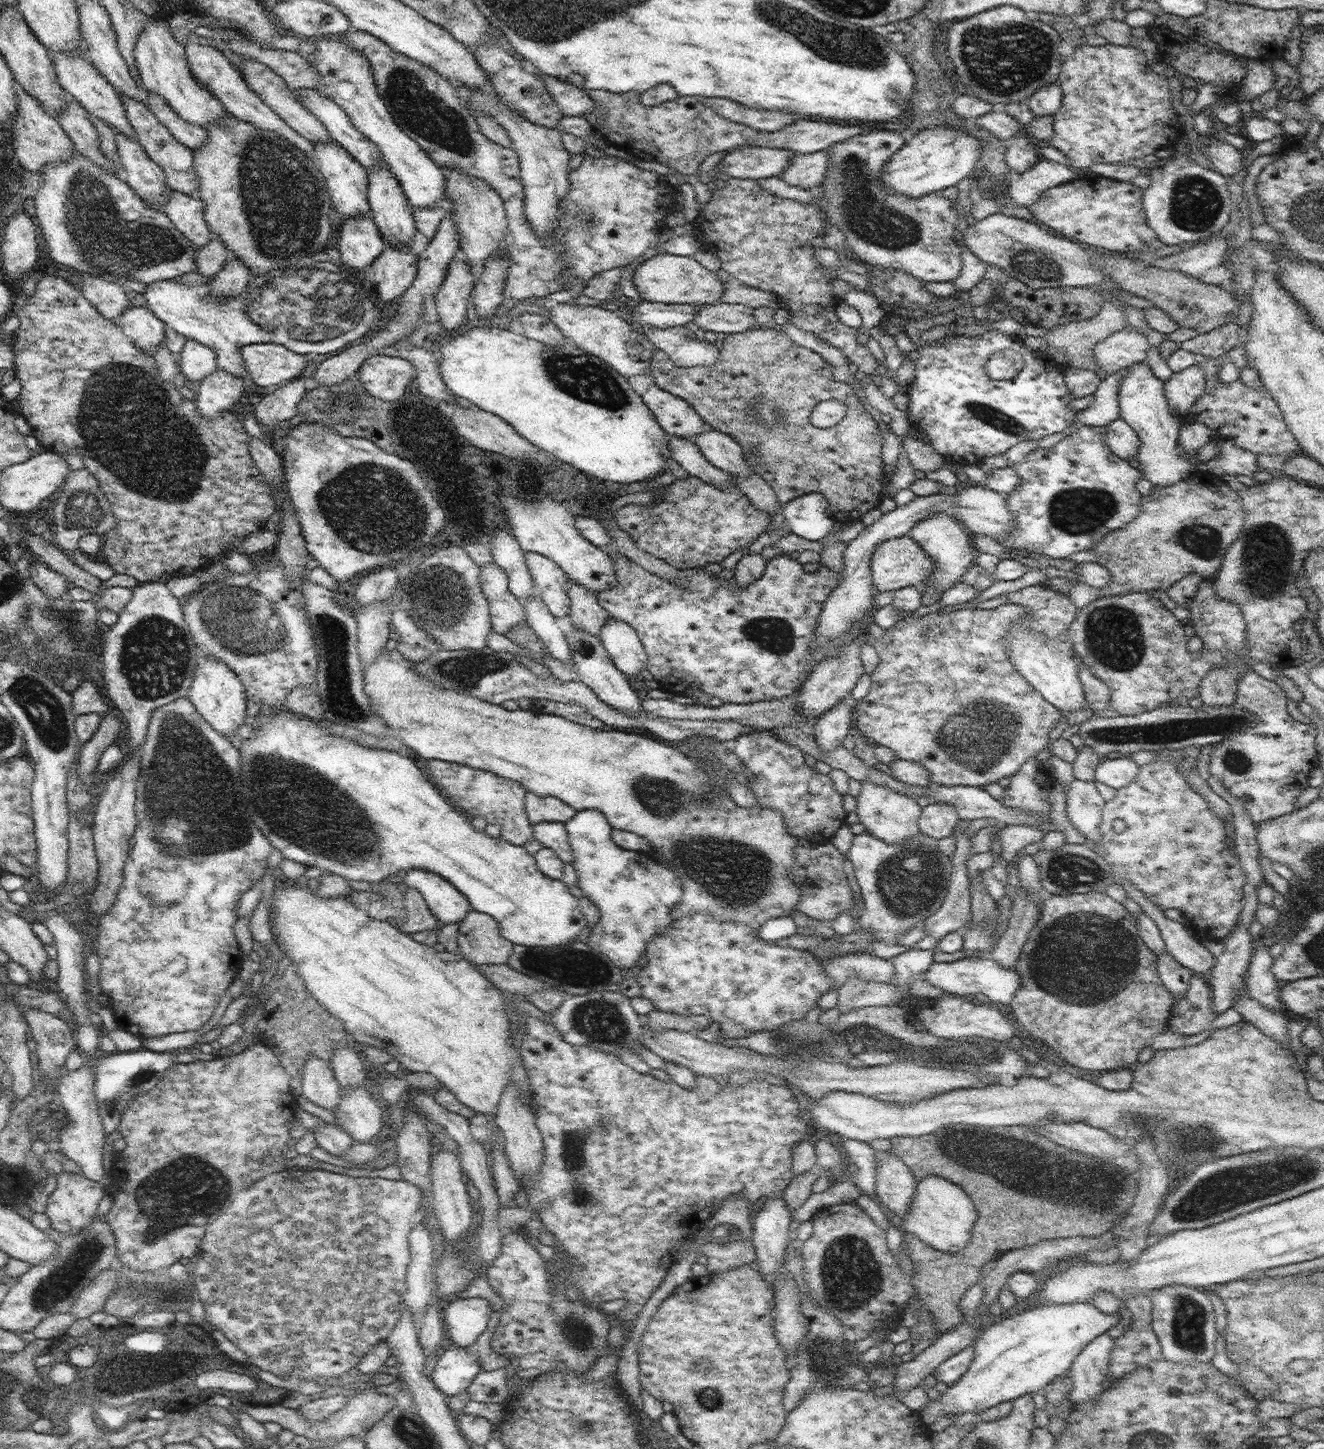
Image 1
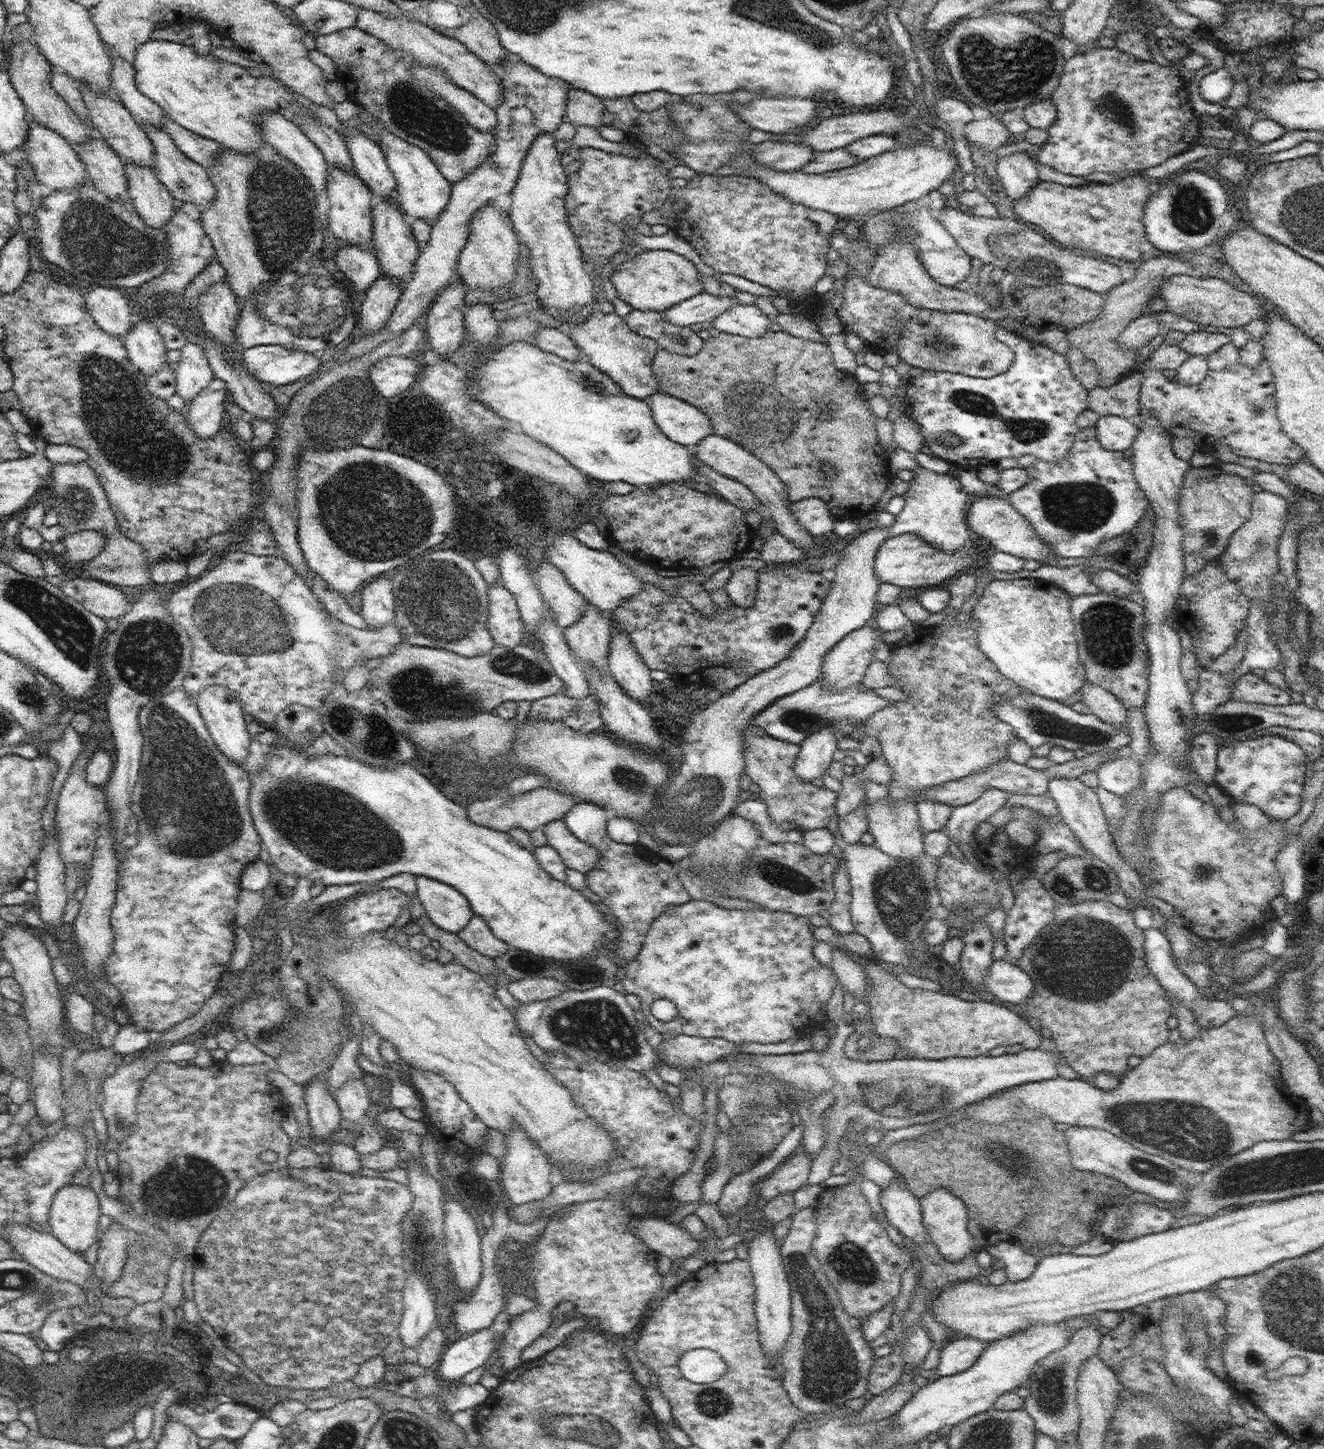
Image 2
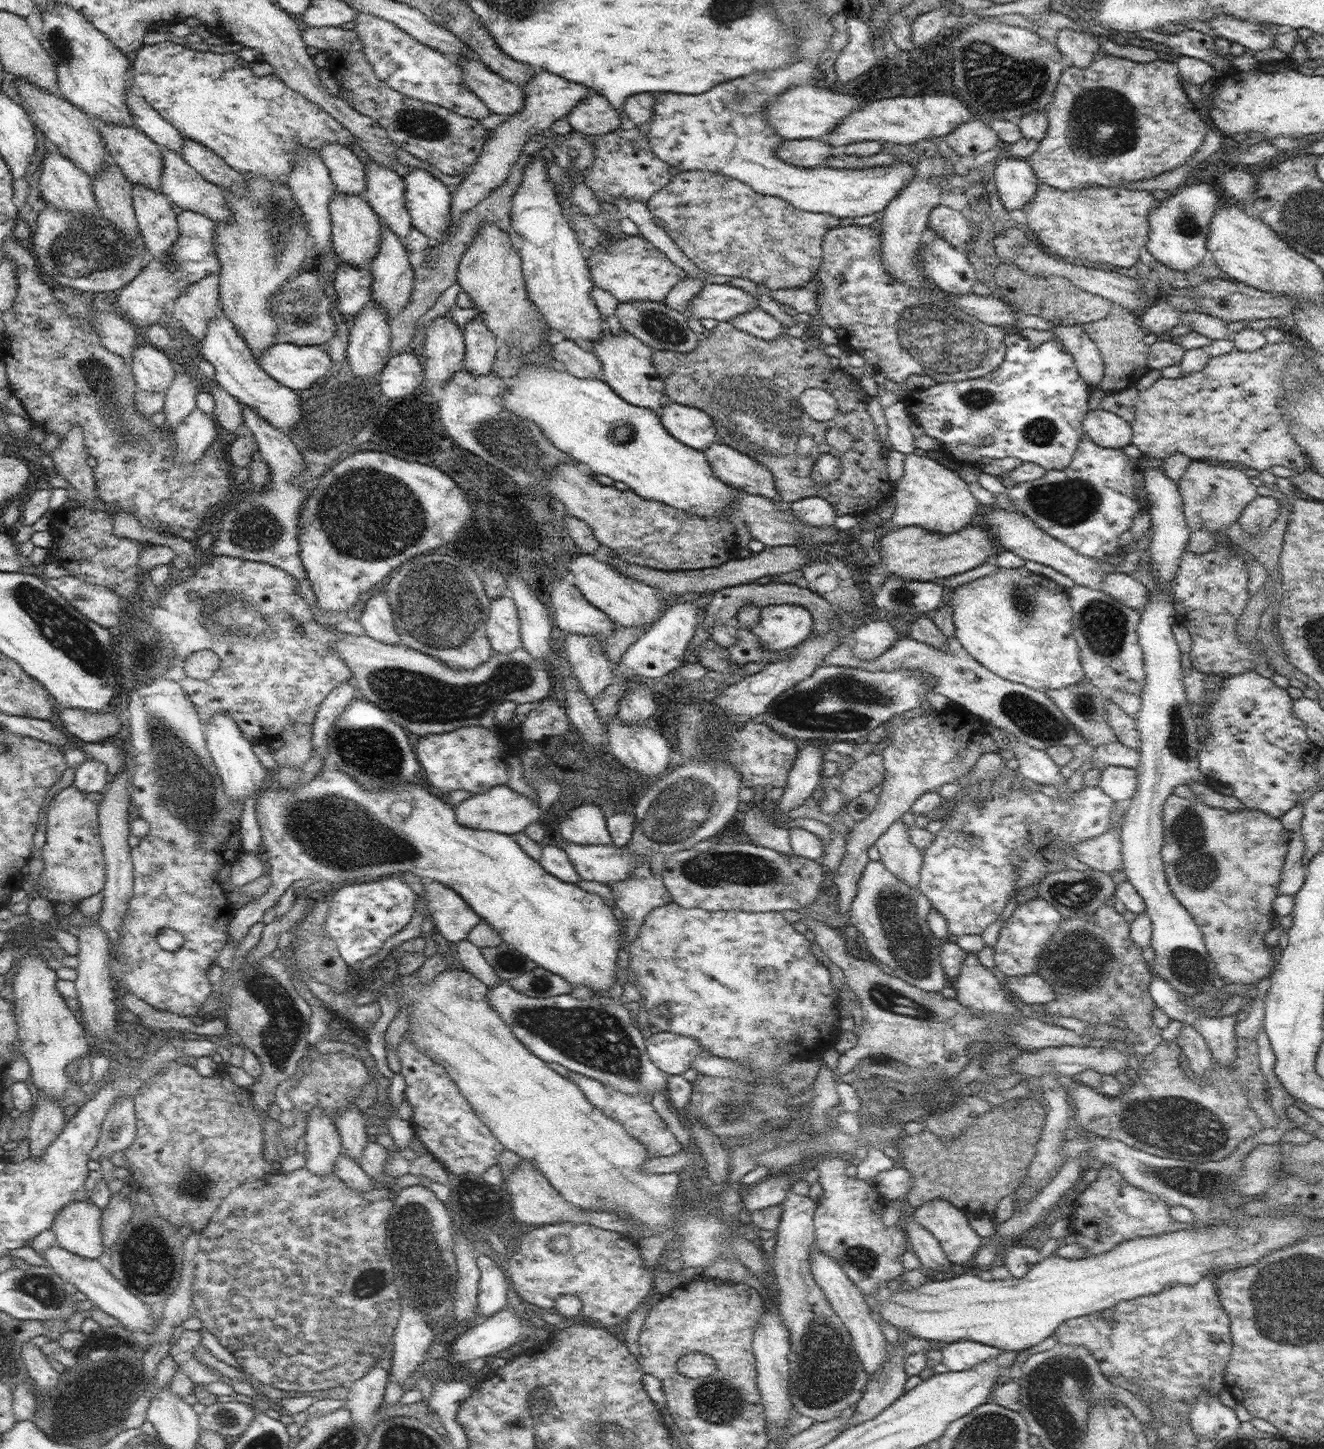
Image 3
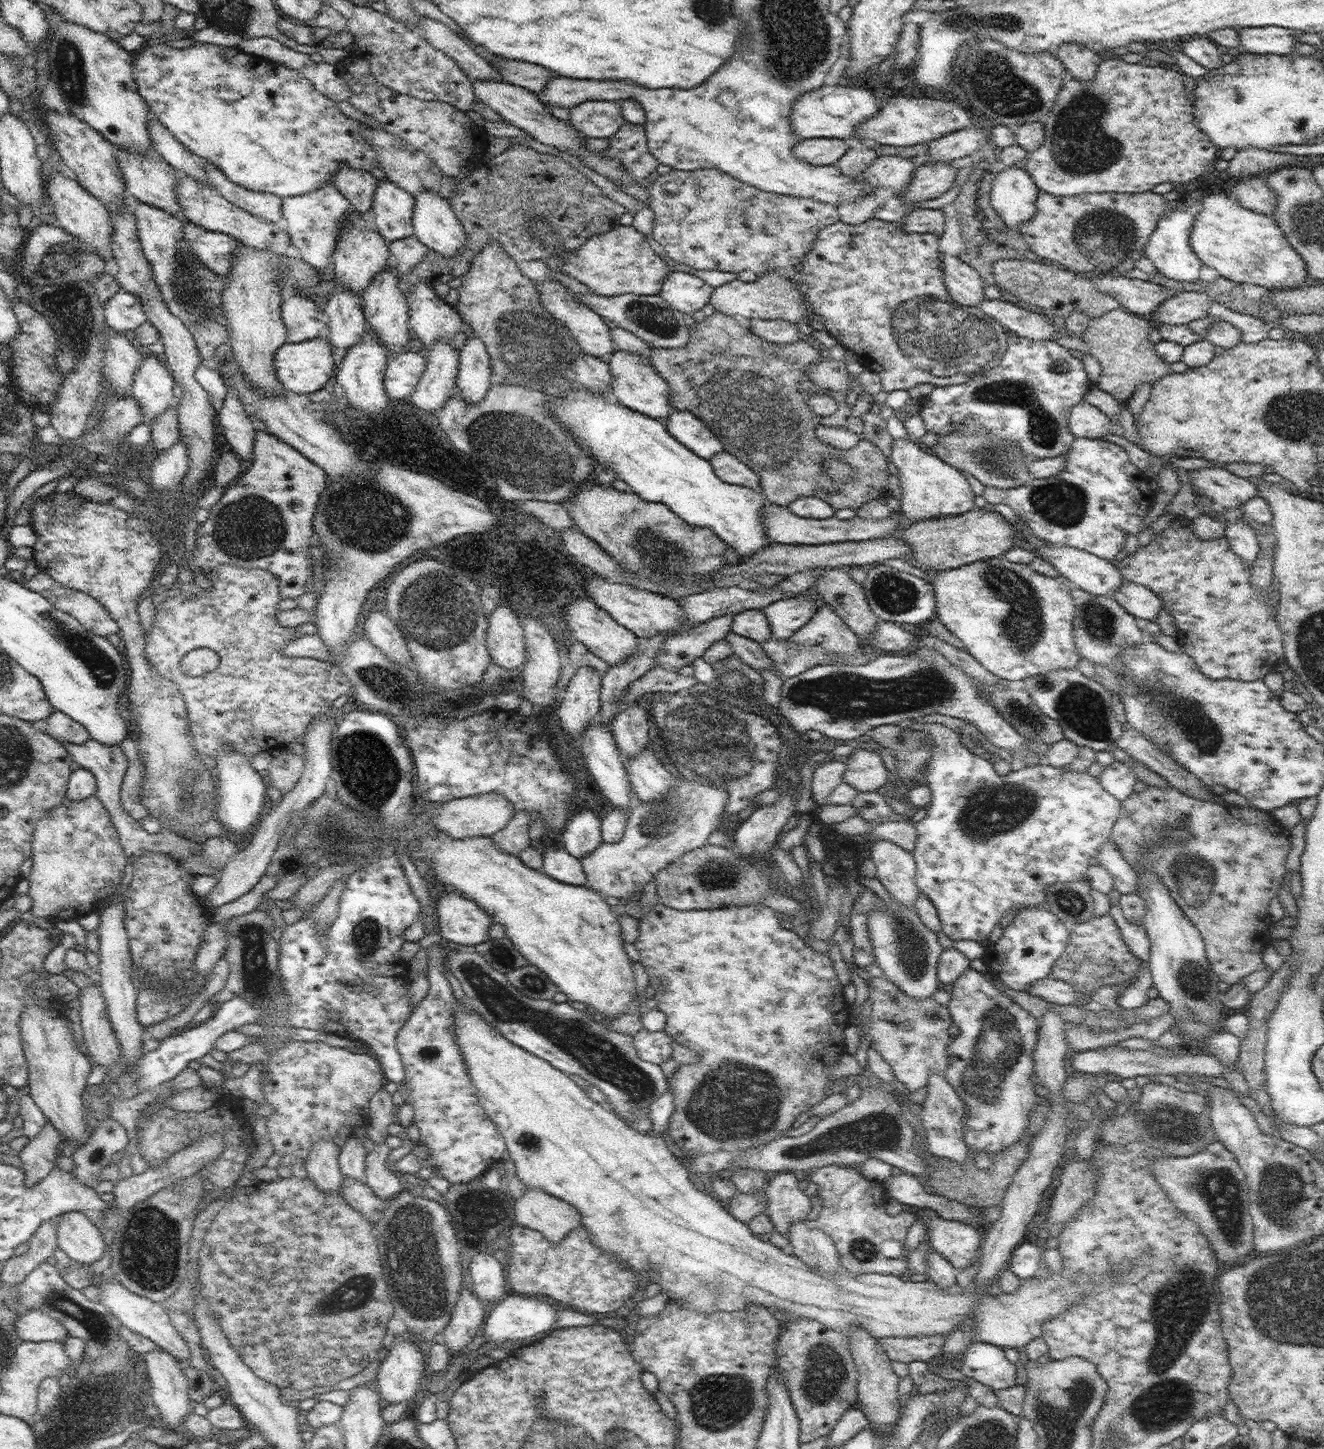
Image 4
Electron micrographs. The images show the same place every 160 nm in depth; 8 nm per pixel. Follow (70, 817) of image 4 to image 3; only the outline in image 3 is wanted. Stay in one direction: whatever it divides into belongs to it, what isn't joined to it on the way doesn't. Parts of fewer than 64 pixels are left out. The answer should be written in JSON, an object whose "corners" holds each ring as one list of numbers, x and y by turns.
{"corners":[[74,785,60,790,49,804,47,813,46,842,42,849,44,871,37,887,40,896,48,899,55,906,67,902,82,902,98,894,105,887,105,858,99,827,99,806,104,793,82,792]]}

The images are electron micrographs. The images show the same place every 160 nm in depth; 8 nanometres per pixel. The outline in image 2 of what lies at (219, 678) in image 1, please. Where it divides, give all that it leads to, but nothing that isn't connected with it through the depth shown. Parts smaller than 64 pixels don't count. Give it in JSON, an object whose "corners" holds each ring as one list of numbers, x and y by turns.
{"corners":[[208,686,200,692,196,700,201,717,205,720,208,732,220,752,226,758,230,758,230,762,242,766,250,754,248,746,250,746,251,734,246,730,245,712,242,710,240,698,232,690,228,690,226,686]]}

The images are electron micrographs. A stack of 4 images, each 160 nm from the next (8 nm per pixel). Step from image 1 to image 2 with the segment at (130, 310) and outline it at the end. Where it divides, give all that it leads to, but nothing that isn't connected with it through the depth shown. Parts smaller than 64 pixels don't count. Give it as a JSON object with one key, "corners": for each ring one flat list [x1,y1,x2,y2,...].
{"corners":[[145,317,136,320,129,328,123,343,130,362,147,377,168,364,164,339,156,326]]}

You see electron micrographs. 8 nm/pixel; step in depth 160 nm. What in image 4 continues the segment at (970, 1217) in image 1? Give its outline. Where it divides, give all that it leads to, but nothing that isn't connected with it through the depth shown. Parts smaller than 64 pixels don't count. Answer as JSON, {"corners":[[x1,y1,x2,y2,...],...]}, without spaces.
{"corners":[[931,1209,924,1210,928,1242,944,1255,955,1269,962,1270,978,1261,983,1232,962,1221,946,1220]]}

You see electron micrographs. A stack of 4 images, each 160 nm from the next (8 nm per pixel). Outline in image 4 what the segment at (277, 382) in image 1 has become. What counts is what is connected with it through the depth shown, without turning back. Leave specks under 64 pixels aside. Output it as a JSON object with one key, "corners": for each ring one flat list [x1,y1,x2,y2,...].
{"corners":[[318,336,302,342,284,343,274,355,277,379,286,391,310,394,320,390,334,375,333,346,325,336]]}

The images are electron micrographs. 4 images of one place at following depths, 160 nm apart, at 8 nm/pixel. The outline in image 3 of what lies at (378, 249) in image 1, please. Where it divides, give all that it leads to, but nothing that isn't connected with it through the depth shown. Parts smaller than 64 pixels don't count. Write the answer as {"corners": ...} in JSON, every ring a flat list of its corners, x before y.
{"corners":[[340,264,334,283,335,308,342,316,355,316,372,300,372,274,370,268,360,270,349,264]]}

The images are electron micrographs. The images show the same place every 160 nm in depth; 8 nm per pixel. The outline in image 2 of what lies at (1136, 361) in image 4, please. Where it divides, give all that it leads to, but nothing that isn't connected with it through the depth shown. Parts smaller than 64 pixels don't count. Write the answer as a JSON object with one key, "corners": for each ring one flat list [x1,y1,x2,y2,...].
{"corners":[[1172,254,1145,256,1138,263,1136,278,1123,282,1107,293,1104,308,1096,320,1085,322,1066,332,1068,342,1072,346,1077,346,1084,353,1084,356,1089,358,1096,365,1096,368,1099,368,1098,387,1112,386,1134,372,1131,366,1135,363,1136,351,1124,350,1119,346,1117,338,1128,324,1147,312,1148,306,1157,295,1160,284,1164,282,1164,278,1178,274,1191,275,1194,271,1188,261,1188,256,1185,263,1180,260,1179,255,1177,257]]}

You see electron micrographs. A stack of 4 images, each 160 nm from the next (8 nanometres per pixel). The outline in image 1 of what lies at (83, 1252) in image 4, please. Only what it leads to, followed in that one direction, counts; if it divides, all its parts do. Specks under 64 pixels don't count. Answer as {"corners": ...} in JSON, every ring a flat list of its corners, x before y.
{"corners":[[62,1174,58,1176,58,1186,50,1194,47,1200,46,1214,51,1222,51,1227,57,1231,62,1238,64,1236,72,1236,72,1234,80,1234,80,1230,84,1230,92,1219,96,1218,96,1210,98,1203,107,1192,107,1187,101,1183,89,1180,82,1174]]}

